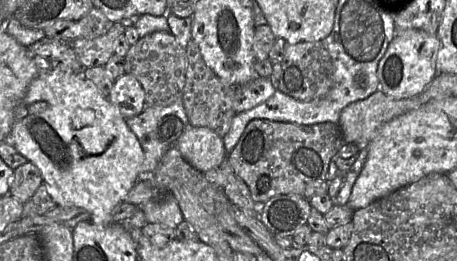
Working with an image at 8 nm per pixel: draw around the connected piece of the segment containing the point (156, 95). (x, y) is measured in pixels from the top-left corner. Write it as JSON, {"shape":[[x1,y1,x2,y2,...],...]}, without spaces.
{"shape":[[153,32,140,38,125,56,125,71,133,75,141,84,145,93,146,106,169,106,182,100,186,82,187,57,185,48,181,47,175,37,169,32]]}

